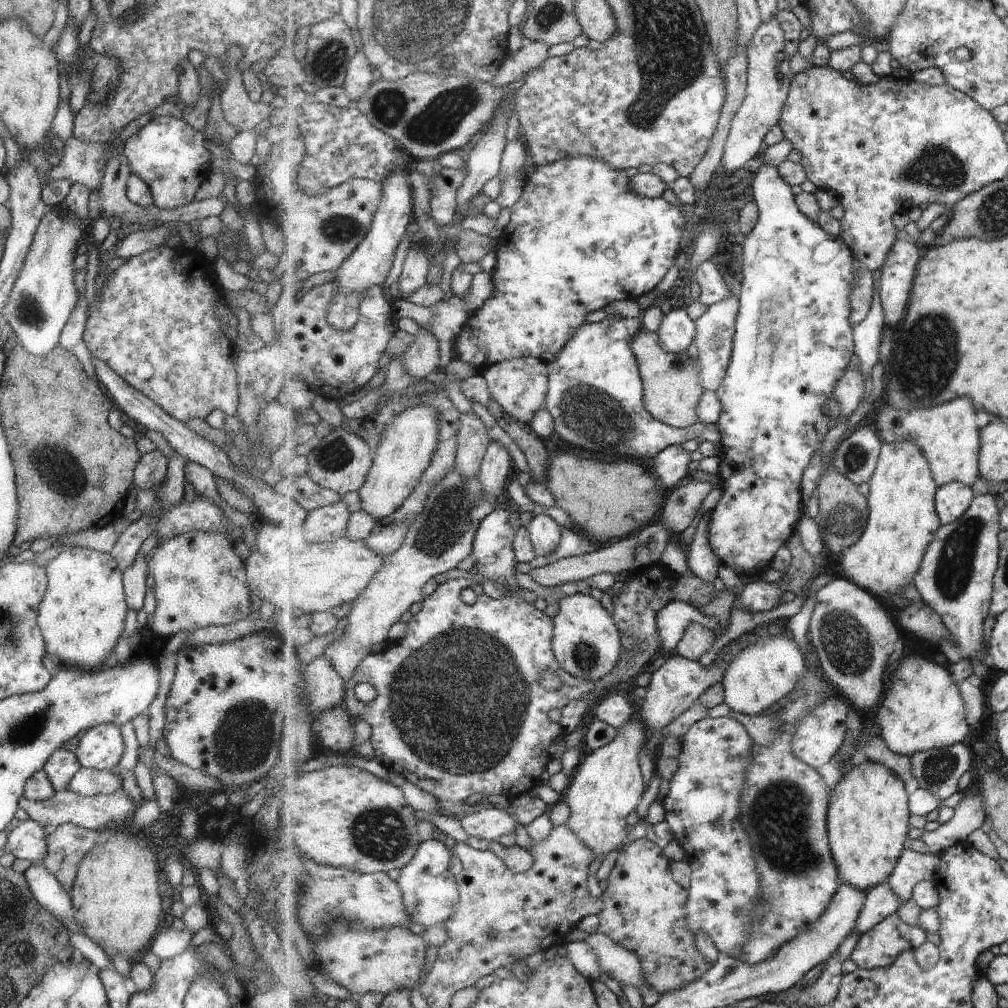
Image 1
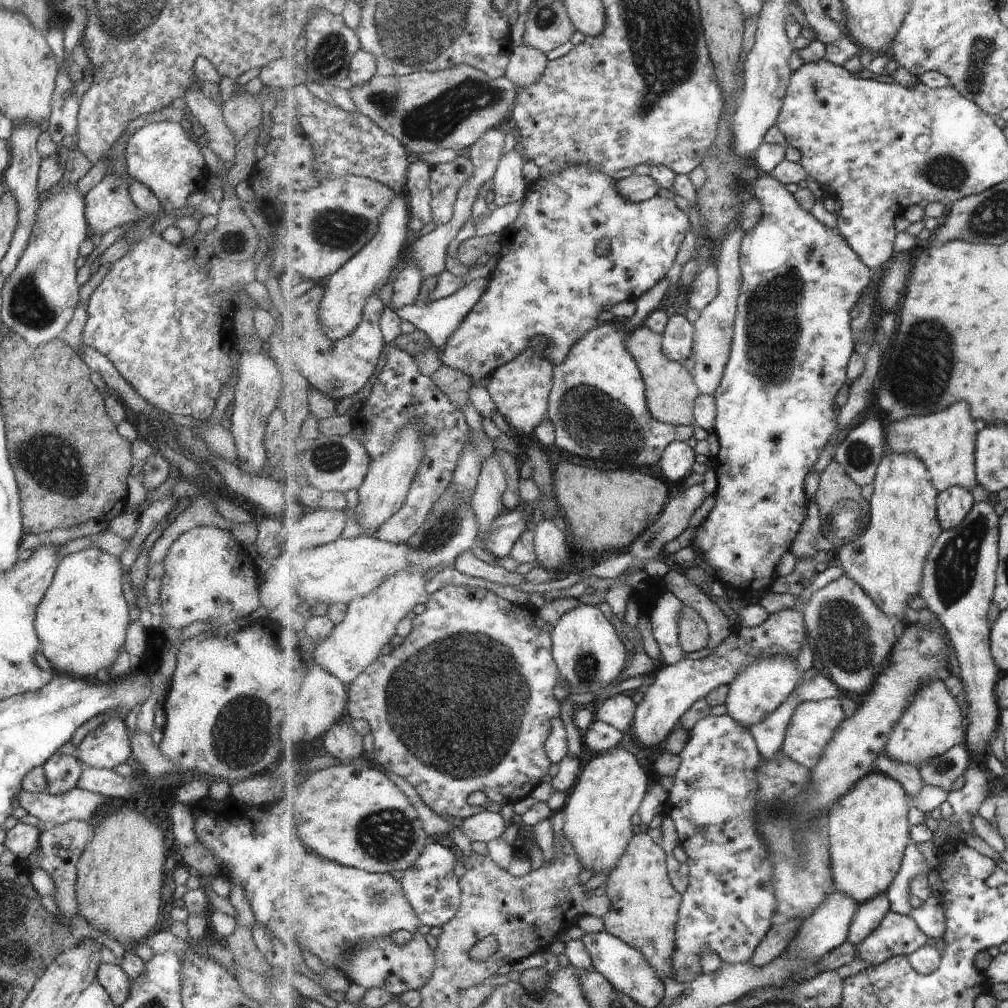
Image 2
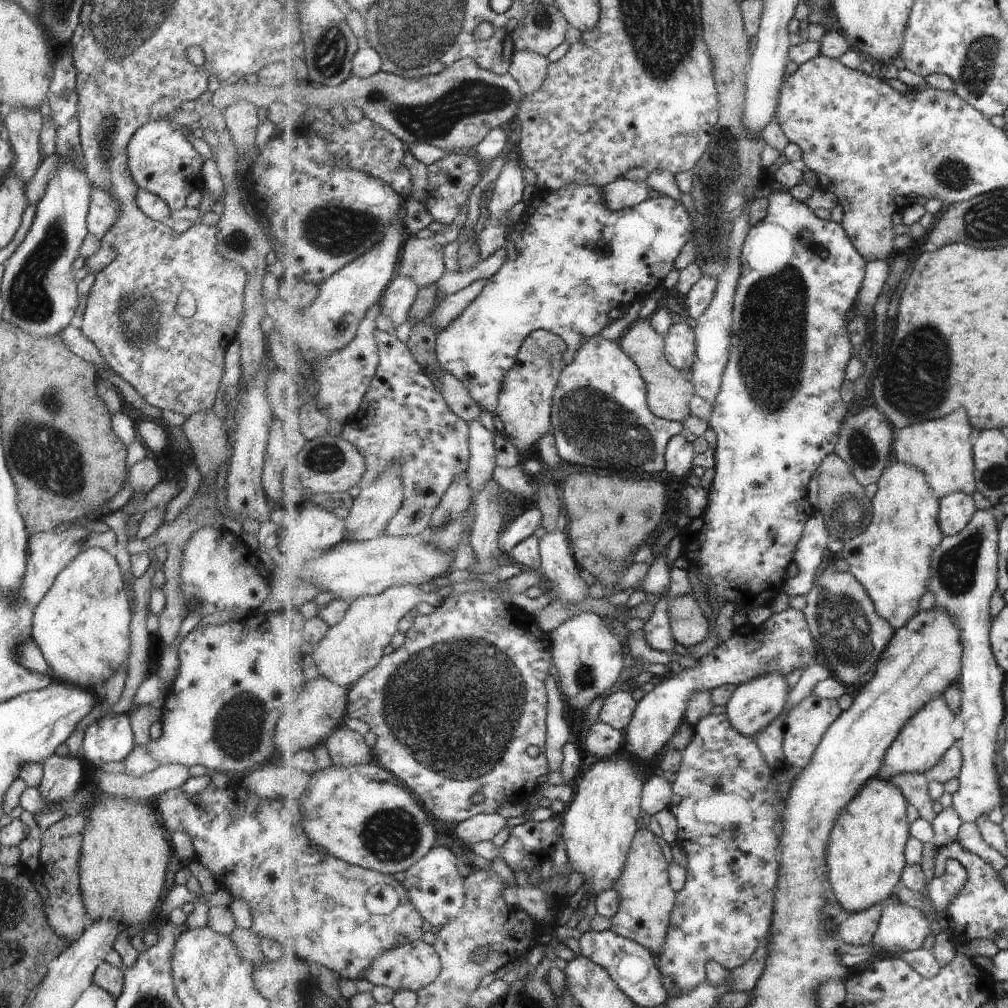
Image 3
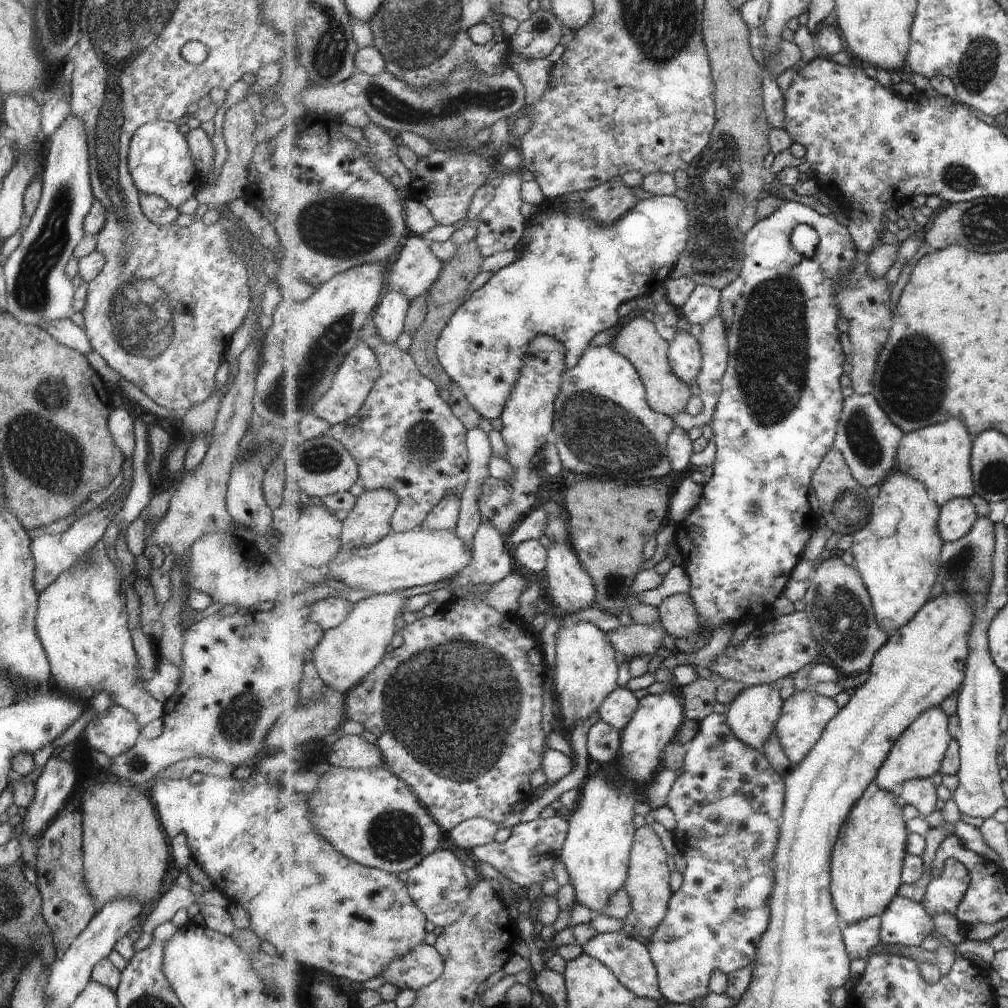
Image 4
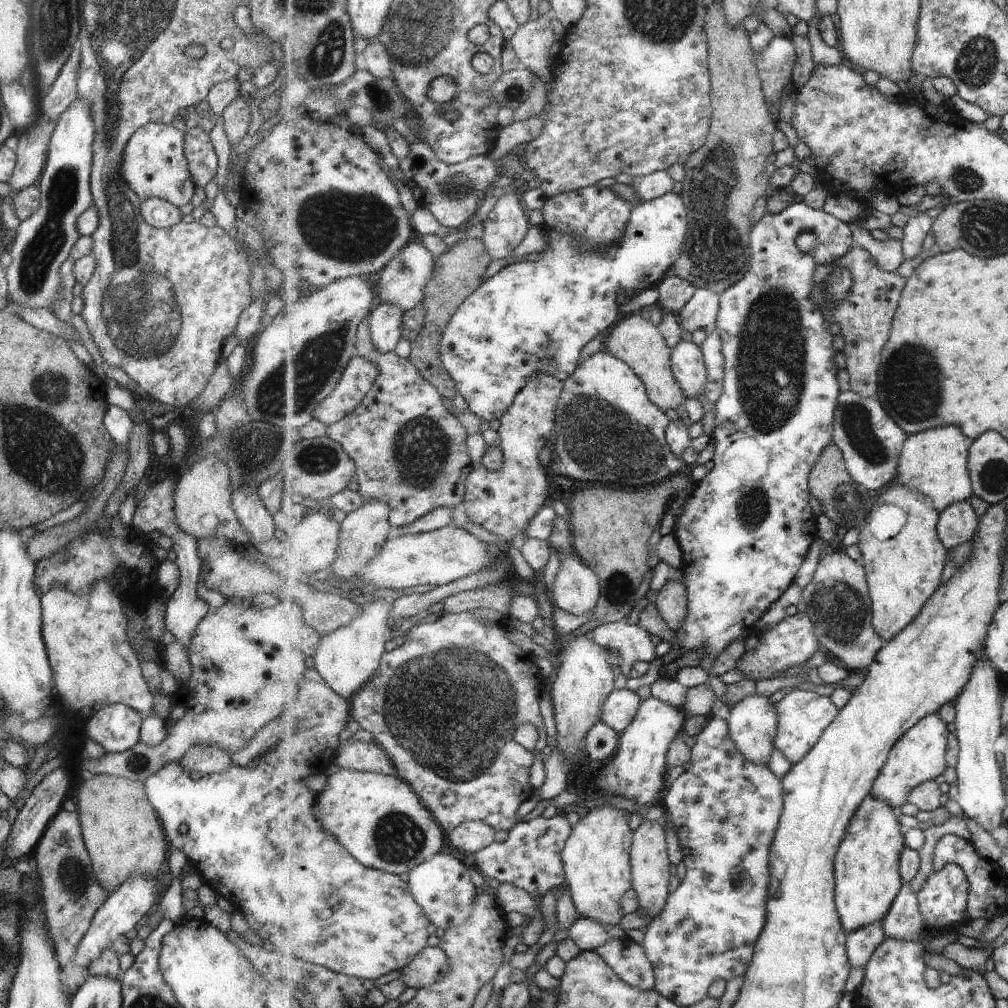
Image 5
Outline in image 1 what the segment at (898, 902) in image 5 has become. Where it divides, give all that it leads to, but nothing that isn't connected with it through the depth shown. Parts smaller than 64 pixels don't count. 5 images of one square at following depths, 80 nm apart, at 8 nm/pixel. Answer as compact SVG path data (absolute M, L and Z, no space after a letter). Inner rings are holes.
M895 913L861 936L850 958L861 969L886 967L902 952L914 952L926 942L925 931L908 925L899 913Z

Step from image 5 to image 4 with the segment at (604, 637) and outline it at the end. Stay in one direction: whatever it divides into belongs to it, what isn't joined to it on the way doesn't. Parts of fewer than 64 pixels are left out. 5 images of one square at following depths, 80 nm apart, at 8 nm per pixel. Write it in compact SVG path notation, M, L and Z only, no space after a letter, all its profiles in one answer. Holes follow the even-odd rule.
M660 623L656 625L619 625L616 629L609 631L606 635L611 641L613 648L627 663L637 656L655 654L661 648L663 636L668 634Z

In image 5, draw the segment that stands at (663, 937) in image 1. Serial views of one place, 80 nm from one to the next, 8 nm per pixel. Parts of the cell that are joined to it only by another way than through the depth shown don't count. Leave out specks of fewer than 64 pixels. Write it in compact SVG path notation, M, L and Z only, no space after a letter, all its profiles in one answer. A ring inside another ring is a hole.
M644 819L634 831L632 844L632 880L640 900L639 912L655 918L660 915L667 899L670 898L669 880L671 880L671 862L667 856L667 836L663 825L670 825L665 820L650 821Z

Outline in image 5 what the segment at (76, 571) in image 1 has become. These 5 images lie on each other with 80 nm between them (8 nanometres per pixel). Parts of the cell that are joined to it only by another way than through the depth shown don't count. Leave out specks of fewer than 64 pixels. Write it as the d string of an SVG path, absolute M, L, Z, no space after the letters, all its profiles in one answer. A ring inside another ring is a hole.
M99 580L90 585L85 593L67 592L63 587L51 587L40 597L41 634L52 672L53 687L61 704L71 712L81 708L92 711L95 704L121 703L141 716L153 715L153 698L145 684L131 644L126 637L127 619L123 606L115 594L111 580Z

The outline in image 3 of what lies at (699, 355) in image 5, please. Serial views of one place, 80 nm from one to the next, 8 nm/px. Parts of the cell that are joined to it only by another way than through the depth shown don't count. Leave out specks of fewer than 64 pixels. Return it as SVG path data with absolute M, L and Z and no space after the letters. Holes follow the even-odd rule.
M674 324L666 336L666 357L679 370L692 370L697 359L696 332L687 324Z

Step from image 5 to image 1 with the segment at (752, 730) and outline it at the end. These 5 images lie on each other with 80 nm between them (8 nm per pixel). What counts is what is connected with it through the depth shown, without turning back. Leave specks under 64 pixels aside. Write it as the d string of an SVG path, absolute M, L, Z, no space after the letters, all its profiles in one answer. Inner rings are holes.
M779 635L740 652L724 676L725 703L734 714L756 717L771 710L777 702L789 696L807 675L805 657L792 636Z

